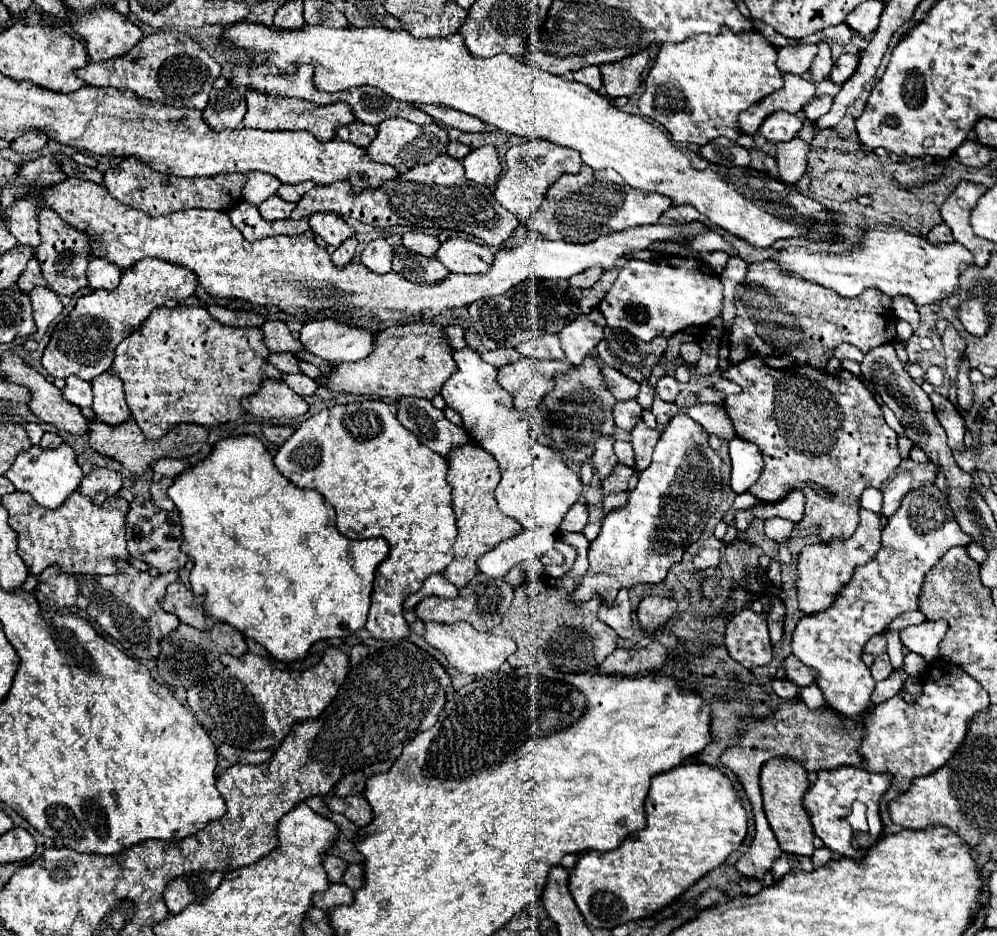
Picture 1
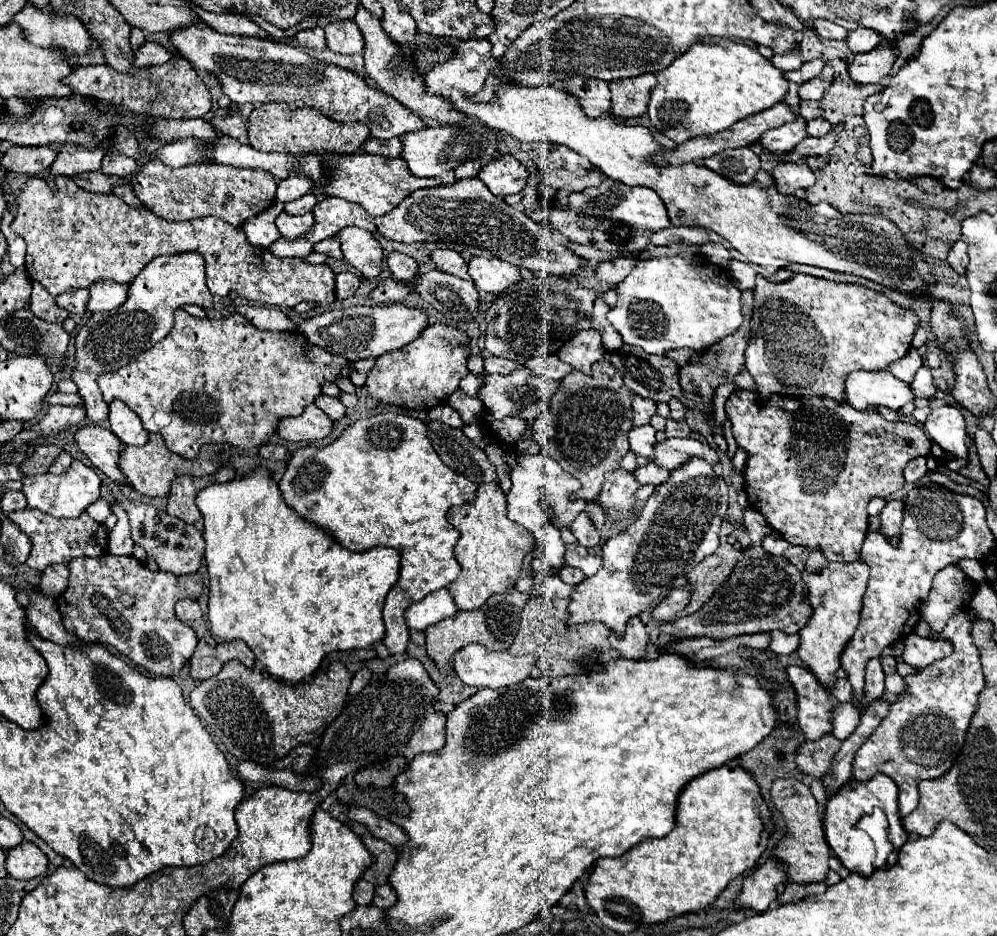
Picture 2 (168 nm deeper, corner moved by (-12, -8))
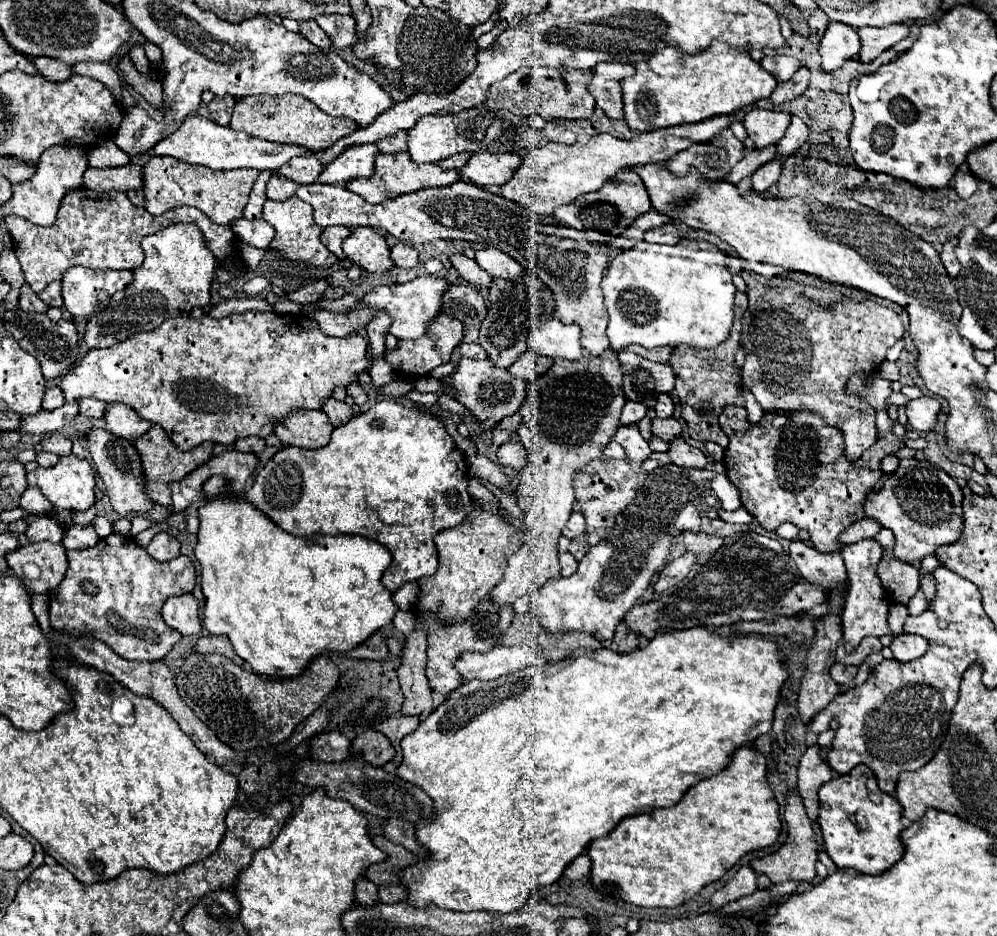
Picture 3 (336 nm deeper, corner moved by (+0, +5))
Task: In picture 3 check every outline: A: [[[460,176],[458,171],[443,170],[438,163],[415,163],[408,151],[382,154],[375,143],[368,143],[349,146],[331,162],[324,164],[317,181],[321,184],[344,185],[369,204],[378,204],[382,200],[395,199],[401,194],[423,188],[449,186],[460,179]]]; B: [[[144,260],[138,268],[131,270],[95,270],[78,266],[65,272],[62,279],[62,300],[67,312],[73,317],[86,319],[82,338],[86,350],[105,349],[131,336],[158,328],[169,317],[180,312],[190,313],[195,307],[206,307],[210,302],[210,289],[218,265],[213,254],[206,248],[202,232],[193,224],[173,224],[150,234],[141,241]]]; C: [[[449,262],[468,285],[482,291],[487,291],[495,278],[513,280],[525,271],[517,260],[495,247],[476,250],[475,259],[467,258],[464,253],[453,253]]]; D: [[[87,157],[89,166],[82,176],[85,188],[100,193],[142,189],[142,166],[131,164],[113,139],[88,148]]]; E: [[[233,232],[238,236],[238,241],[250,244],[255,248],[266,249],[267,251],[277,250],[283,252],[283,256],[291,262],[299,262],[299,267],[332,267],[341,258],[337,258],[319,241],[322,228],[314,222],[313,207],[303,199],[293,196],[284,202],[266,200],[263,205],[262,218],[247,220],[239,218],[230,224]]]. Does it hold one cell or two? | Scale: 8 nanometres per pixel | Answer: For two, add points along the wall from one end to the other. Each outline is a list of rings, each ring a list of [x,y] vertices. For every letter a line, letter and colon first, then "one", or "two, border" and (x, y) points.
A: two, border (379, 152), (374, 157), (372, 173), (370, 175), (348, 179), (343, 184)
B: two, border (133, 271), (132, 280), (124, 288), (116, 291), (107, 304), (86, 319)
C: two, border (475, 259), (484, 269), (494, 278)
D: two, border (129, 163), (109, 167), (89, 166)
E: two, border (262, 218), (275, 232), (269, 243), (270, 249)

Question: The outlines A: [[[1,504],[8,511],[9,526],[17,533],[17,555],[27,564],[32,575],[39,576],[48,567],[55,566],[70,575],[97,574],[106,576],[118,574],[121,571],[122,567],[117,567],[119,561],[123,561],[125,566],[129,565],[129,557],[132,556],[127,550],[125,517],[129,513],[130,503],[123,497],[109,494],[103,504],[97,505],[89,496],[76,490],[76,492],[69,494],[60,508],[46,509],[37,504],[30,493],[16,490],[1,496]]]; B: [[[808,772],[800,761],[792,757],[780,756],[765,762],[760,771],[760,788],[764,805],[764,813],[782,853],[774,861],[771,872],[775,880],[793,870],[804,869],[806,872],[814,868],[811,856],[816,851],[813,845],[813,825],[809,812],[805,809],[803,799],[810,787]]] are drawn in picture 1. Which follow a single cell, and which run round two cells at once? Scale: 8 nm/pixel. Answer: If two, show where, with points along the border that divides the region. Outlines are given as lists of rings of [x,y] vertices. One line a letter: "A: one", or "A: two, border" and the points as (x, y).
A: one
B: two, border (782, 852), (792, 852), (795, 855), (810, 857)

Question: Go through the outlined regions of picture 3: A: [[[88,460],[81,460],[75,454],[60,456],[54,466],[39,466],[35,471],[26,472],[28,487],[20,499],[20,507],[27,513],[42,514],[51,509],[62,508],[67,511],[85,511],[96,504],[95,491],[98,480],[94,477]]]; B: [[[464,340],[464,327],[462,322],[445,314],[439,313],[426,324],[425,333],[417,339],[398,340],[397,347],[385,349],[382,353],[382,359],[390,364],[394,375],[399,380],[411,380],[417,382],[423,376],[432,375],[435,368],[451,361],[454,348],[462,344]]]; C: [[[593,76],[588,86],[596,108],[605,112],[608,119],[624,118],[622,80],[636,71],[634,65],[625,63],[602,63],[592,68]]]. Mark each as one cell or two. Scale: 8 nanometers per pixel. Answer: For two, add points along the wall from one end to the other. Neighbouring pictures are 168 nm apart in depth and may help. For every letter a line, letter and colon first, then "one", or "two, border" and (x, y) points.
A: two, border (28, 487), (35, 486), (54, 506)
B: one
C: one

